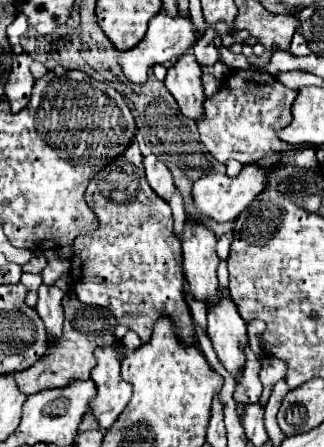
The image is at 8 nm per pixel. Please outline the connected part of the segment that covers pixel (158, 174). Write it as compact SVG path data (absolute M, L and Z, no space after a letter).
M146 155L142 163L144 163L144 169L146 169L146 181L148 181L148 185L164 201L170 201L170 197L174 193L174 181L172 181L172 175L170 175L168 167L164 163L160 163L156 159L156 155Z

